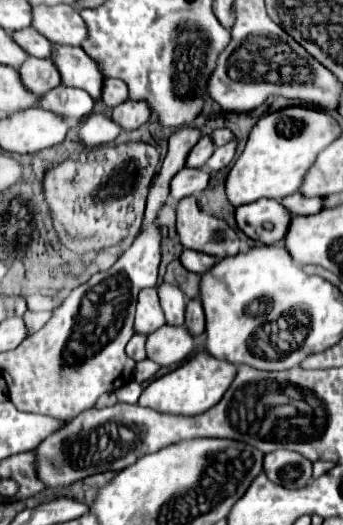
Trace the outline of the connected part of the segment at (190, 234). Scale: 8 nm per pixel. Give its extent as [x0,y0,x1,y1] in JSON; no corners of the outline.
[177,197,239,259]

